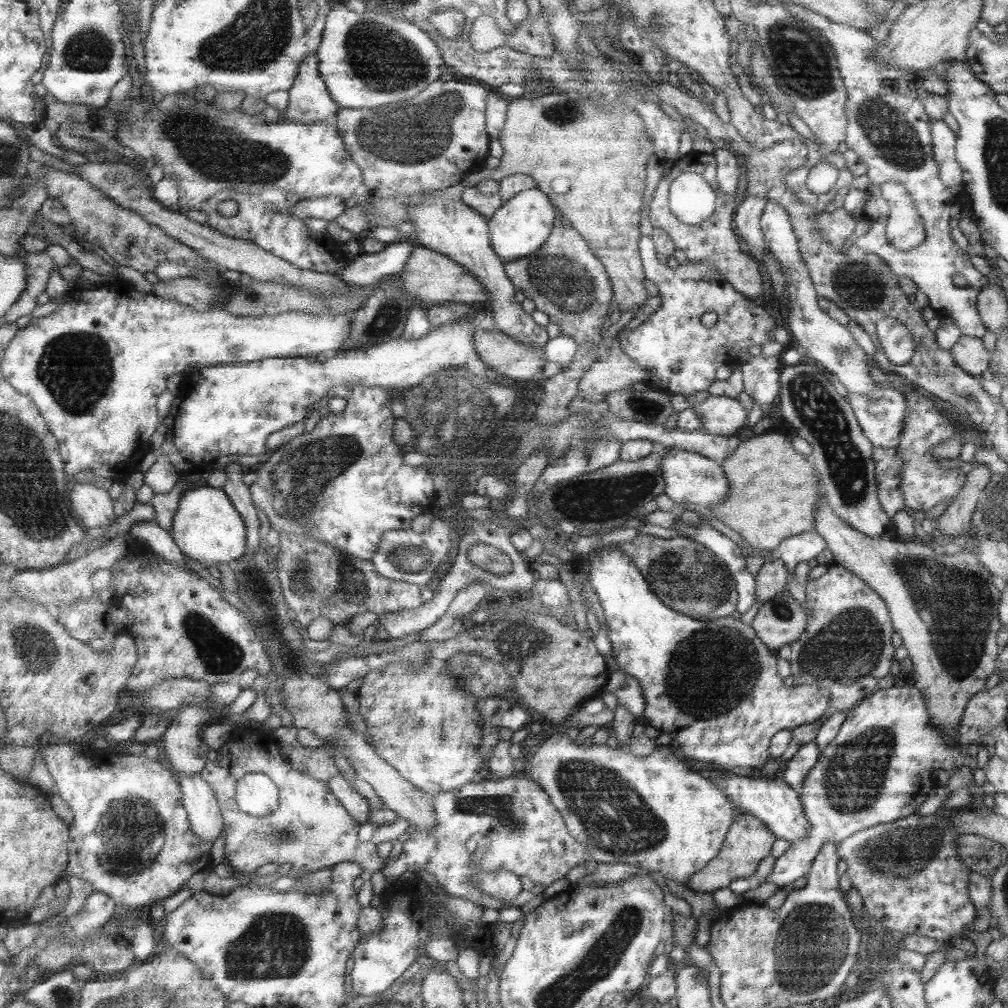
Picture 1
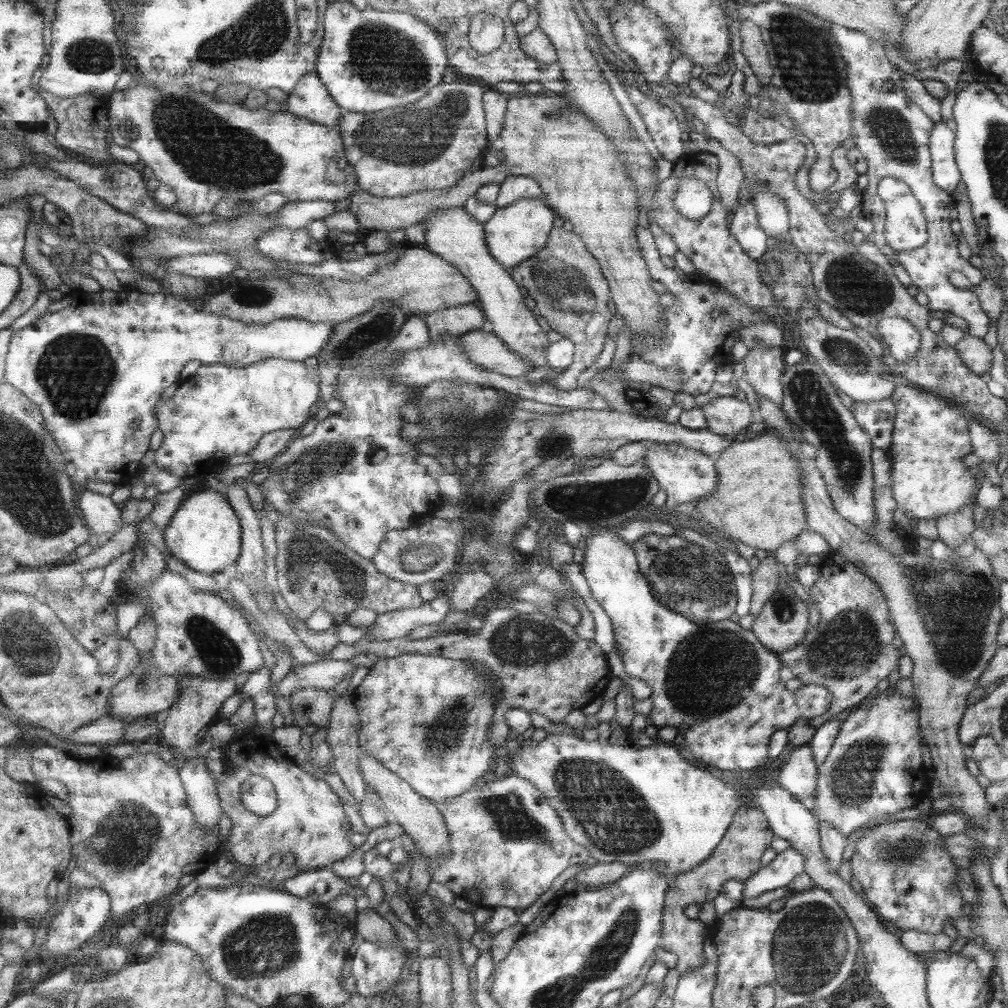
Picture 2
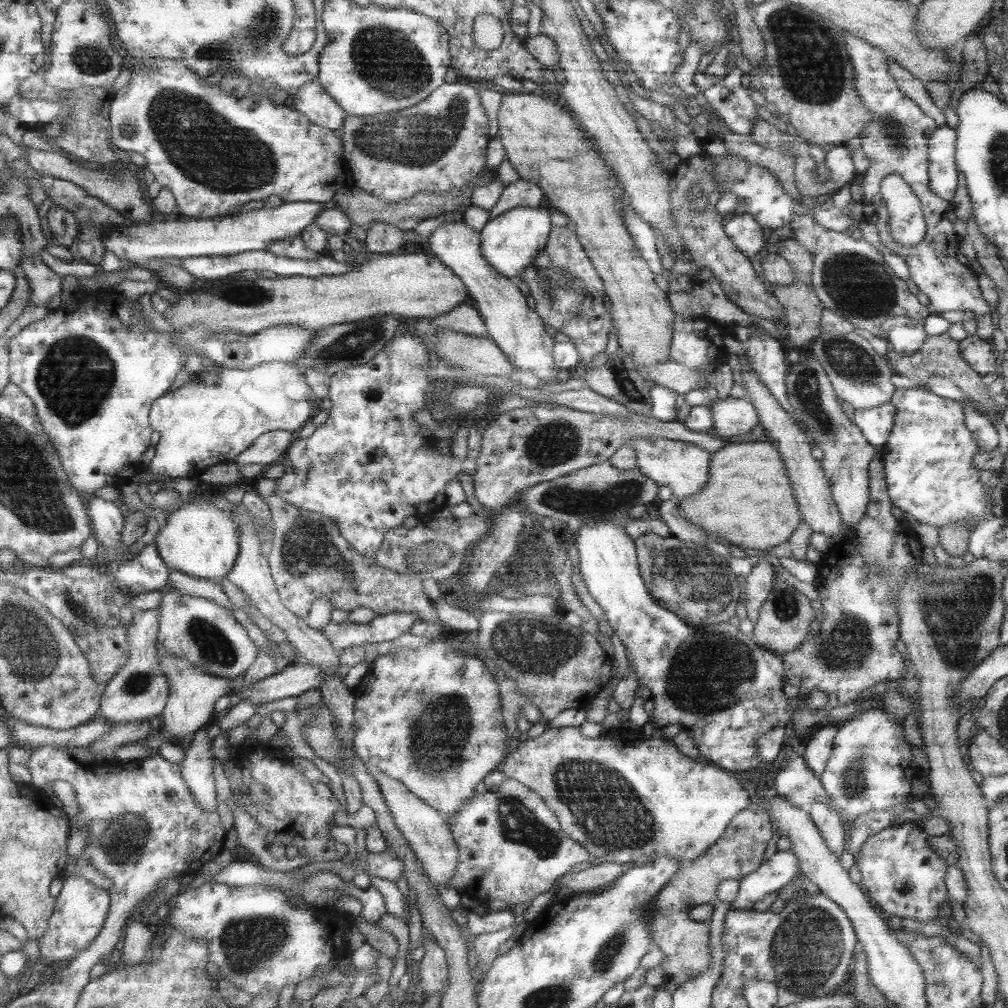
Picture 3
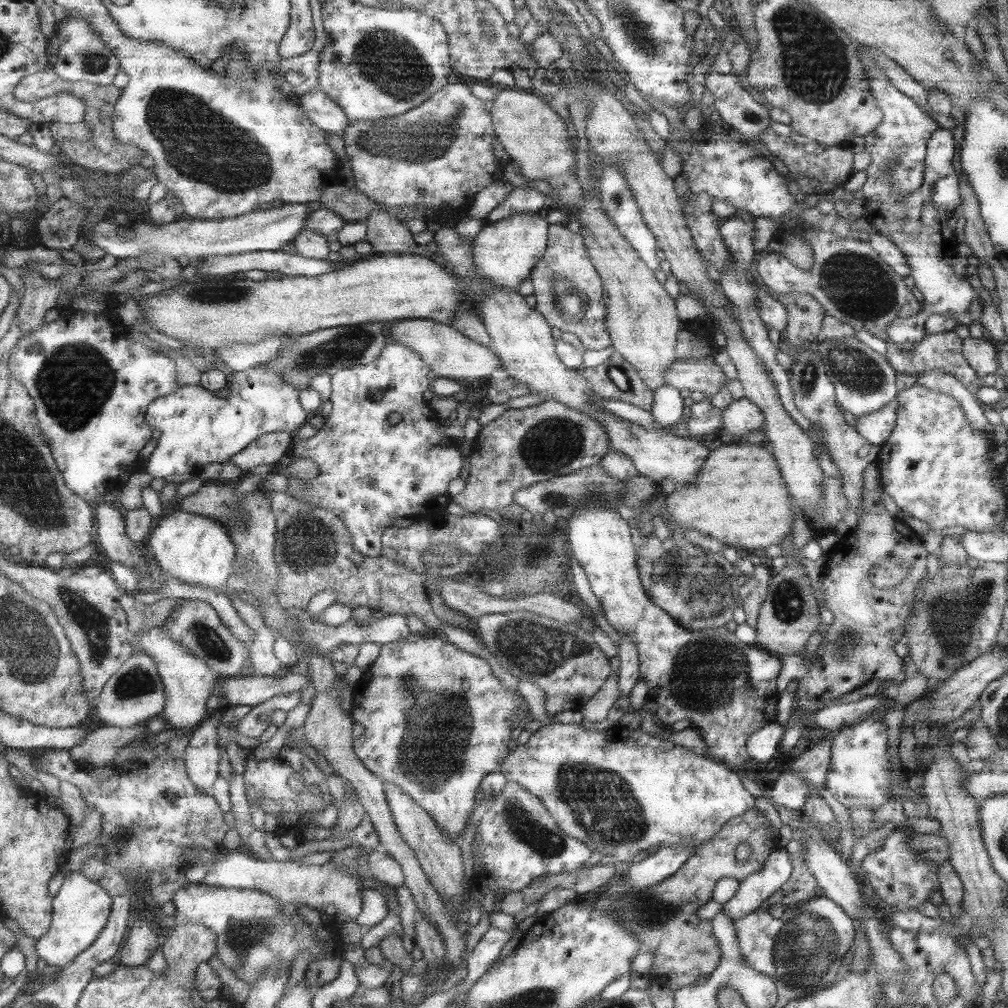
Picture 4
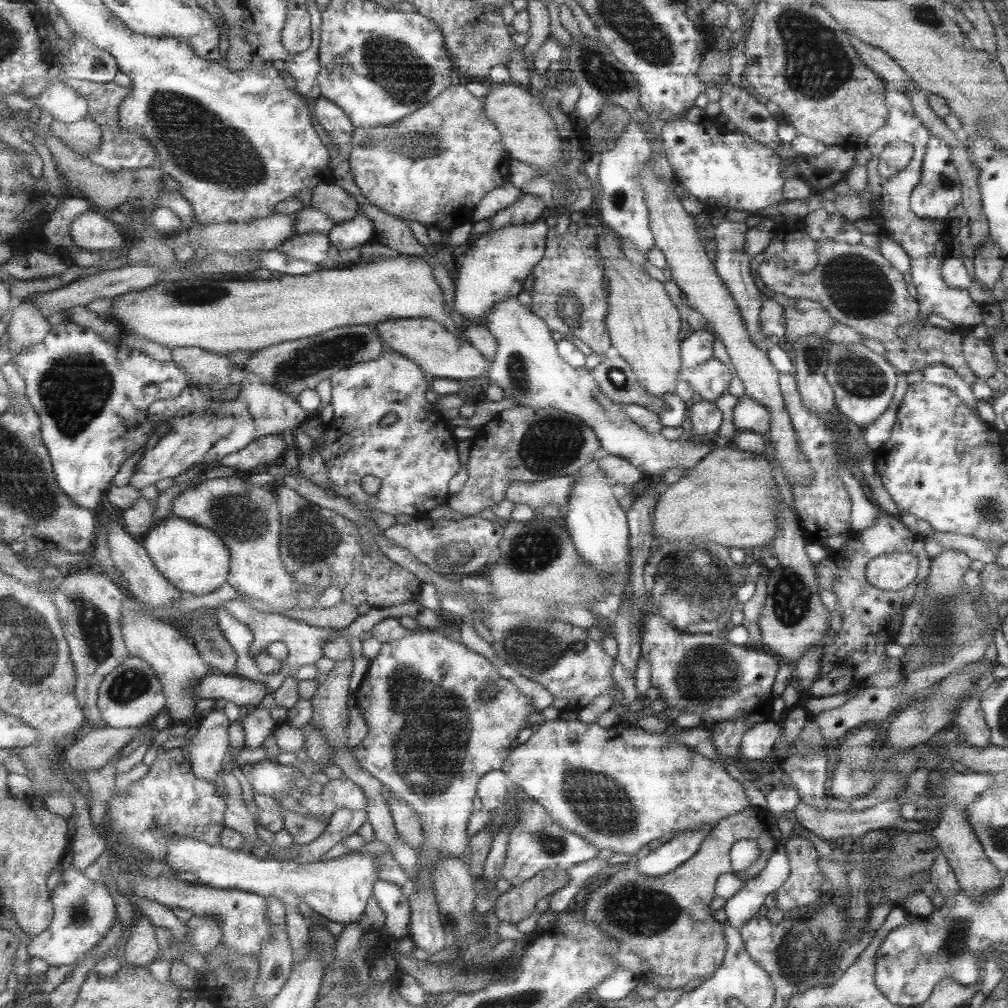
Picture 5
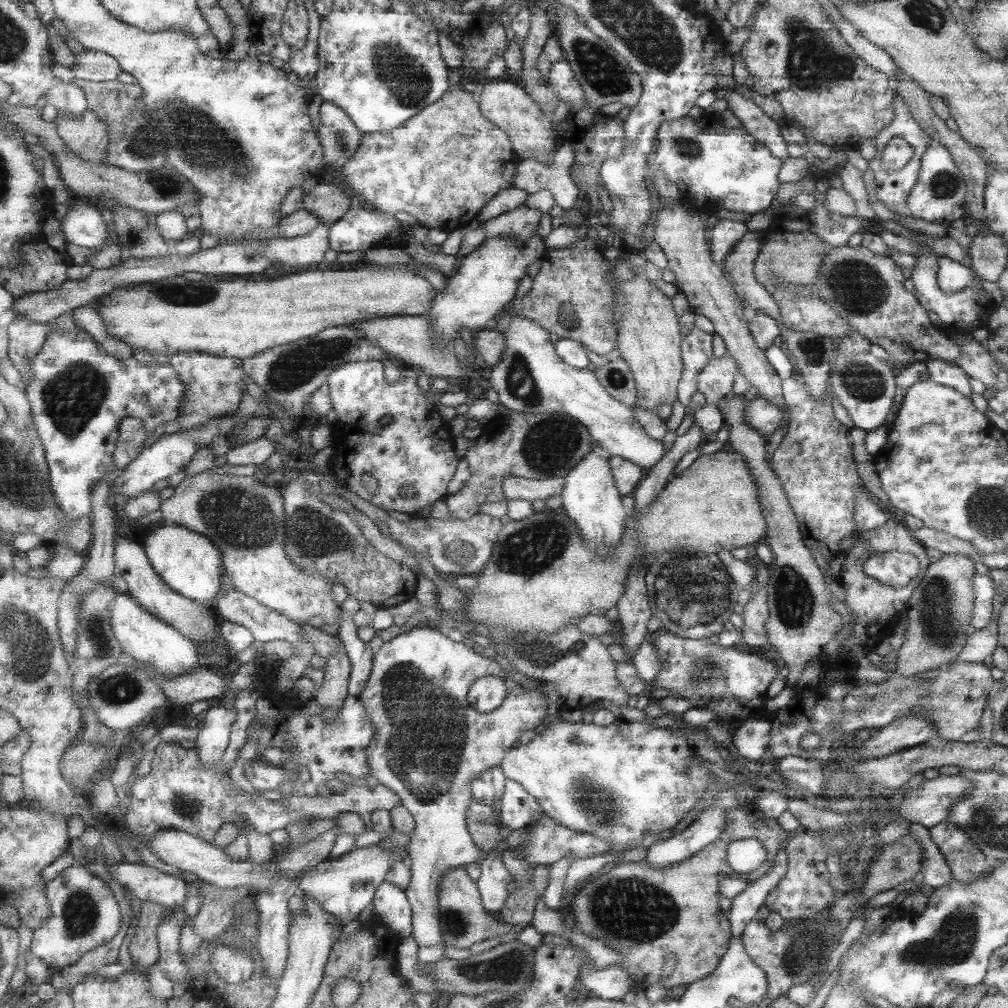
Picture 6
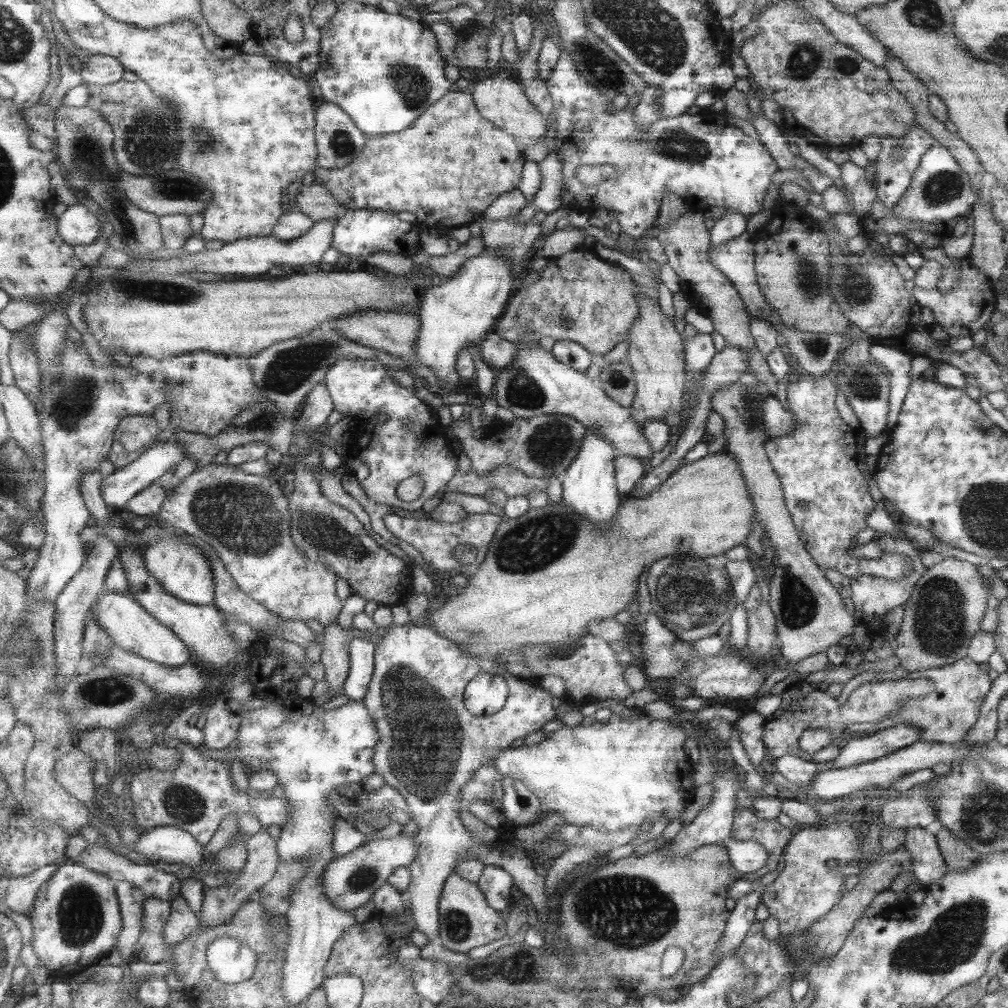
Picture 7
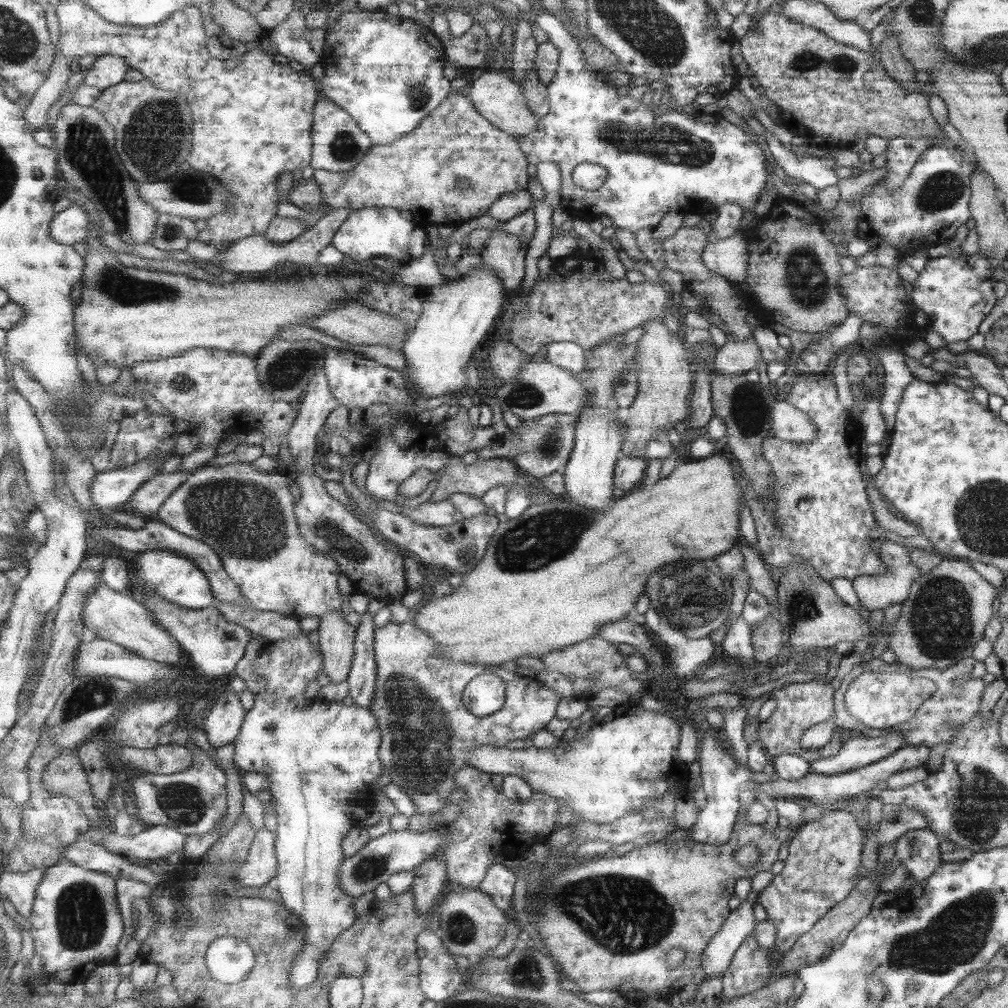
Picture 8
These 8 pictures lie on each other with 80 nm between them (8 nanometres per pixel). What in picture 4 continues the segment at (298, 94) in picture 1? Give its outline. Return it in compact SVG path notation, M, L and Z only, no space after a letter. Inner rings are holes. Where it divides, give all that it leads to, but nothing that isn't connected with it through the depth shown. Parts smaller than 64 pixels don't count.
M317 86L312 91L300 95L301 106L309 120L313 121L321 130L333 132L344 137L344 132L351 124L344 108L333 97Z

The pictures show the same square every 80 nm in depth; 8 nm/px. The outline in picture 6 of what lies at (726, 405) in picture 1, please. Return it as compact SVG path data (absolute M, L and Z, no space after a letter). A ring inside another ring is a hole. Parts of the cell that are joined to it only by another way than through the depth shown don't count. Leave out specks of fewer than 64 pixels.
M760 397L753 398L745 404L743 415L745 415L745 425L766 438L783 423L779 409Z

